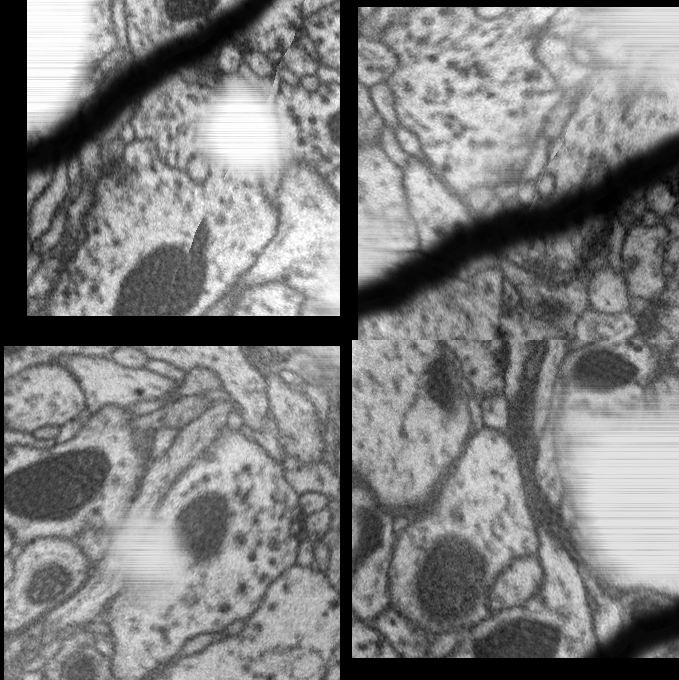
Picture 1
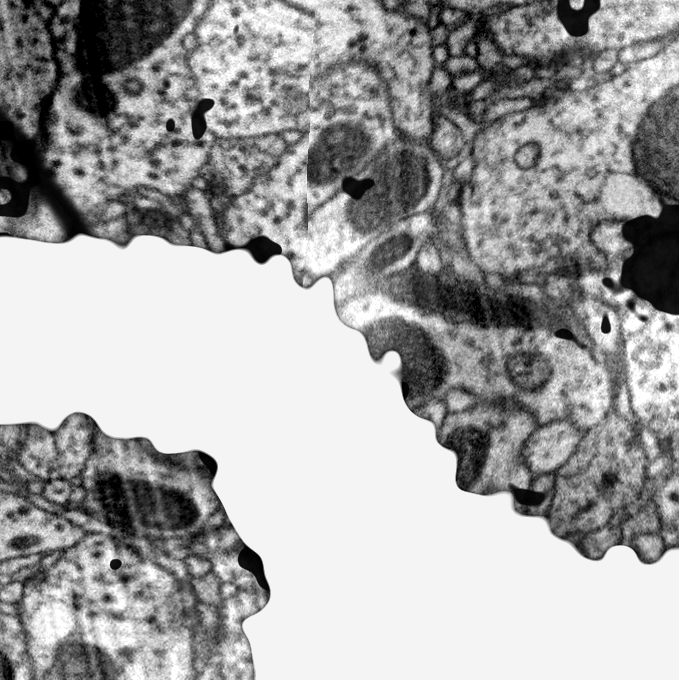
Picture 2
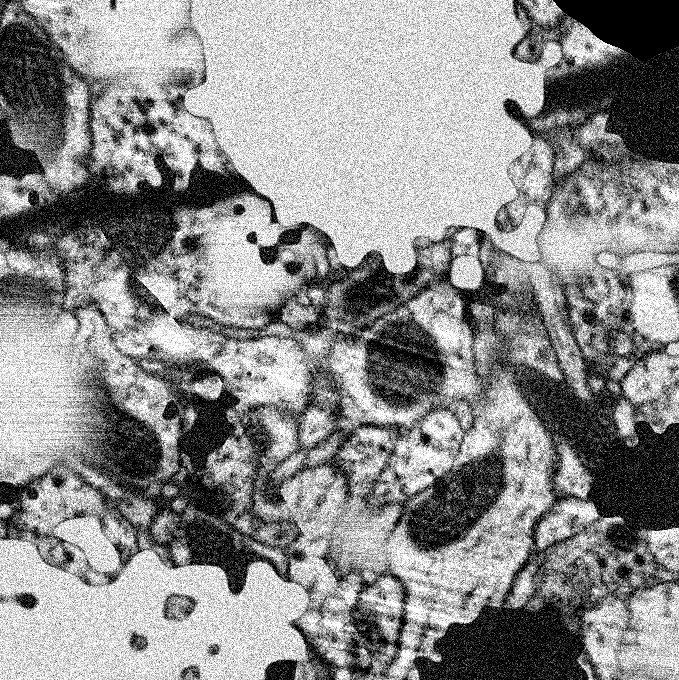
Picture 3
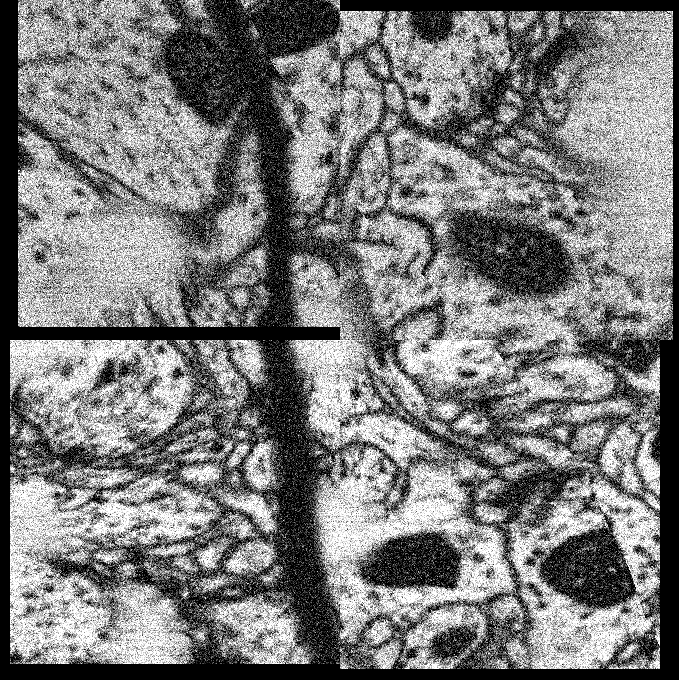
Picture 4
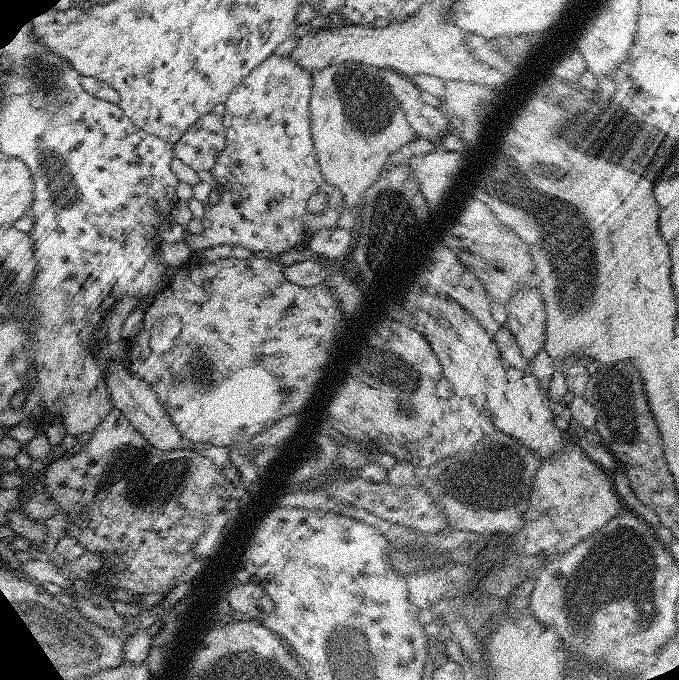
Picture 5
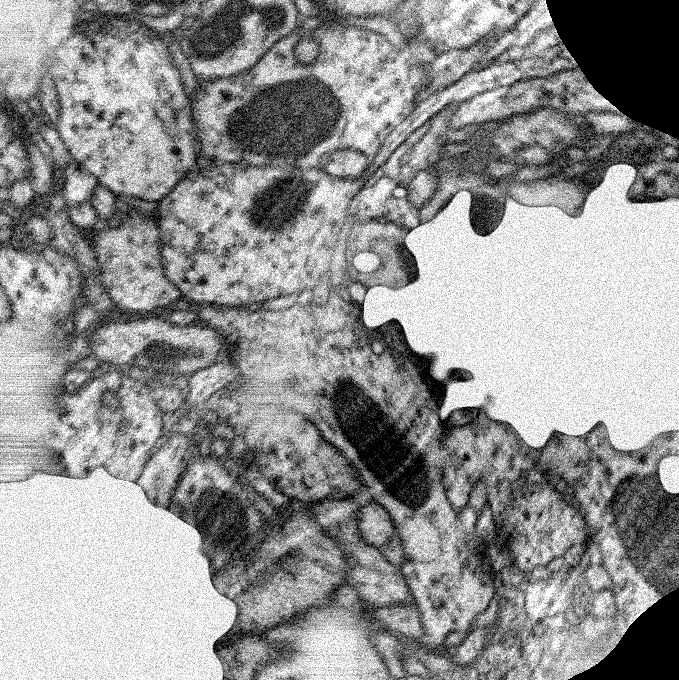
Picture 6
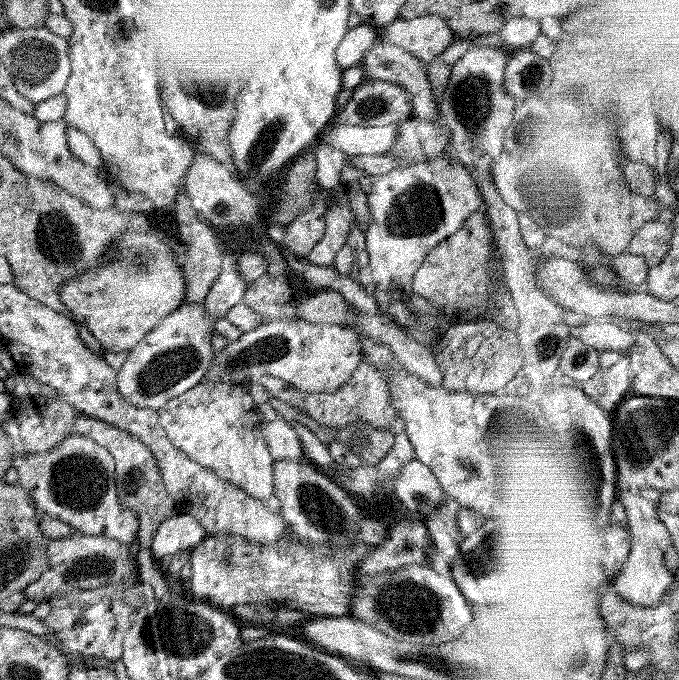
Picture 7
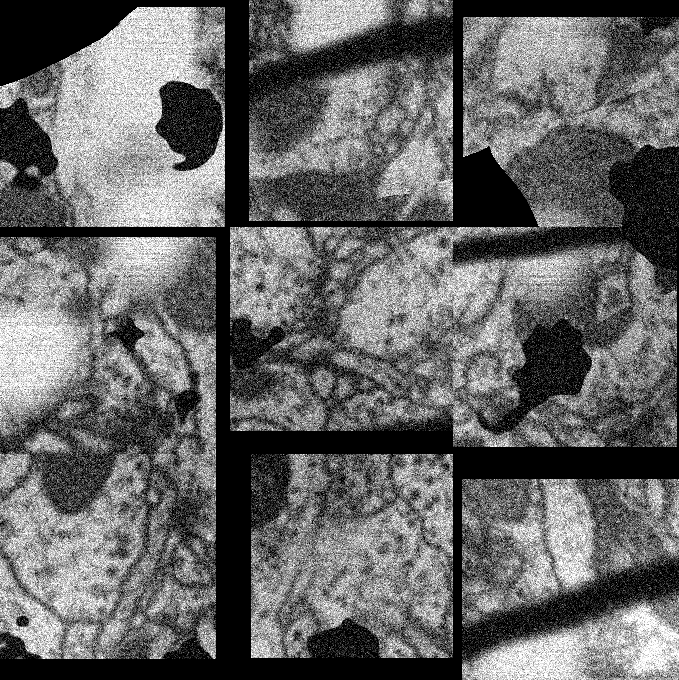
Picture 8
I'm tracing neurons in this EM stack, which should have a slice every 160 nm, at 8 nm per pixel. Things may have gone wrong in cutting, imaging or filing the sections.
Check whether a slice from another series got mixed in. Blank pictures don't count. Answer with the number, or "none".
7

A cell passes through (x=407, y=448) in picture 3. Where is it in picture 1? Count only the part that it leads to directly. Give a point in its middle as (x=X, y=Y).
(x=45, y=396)

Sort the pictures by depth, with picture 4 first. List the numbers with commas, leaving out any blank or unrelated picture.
4, 1, 6, 8, 2, 3, 5

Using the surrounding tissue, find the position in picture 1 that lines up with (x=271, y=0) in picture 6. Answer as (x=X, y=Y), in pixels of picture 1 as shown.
(x=359, y=493)

